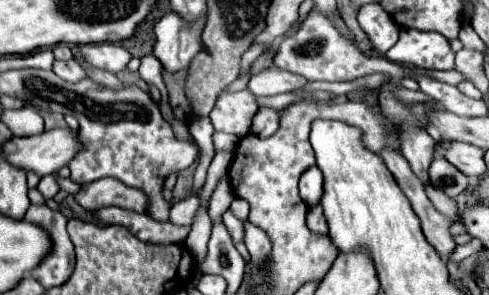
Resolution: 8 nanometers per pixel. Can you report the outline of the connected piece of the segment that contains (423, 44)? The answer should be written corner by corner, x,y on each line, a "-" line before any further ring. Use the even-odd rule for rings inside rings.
402,29
400,39
388,49
388,59
412,65
418,69
454,69
454,51
440,33
424,33
414,29

